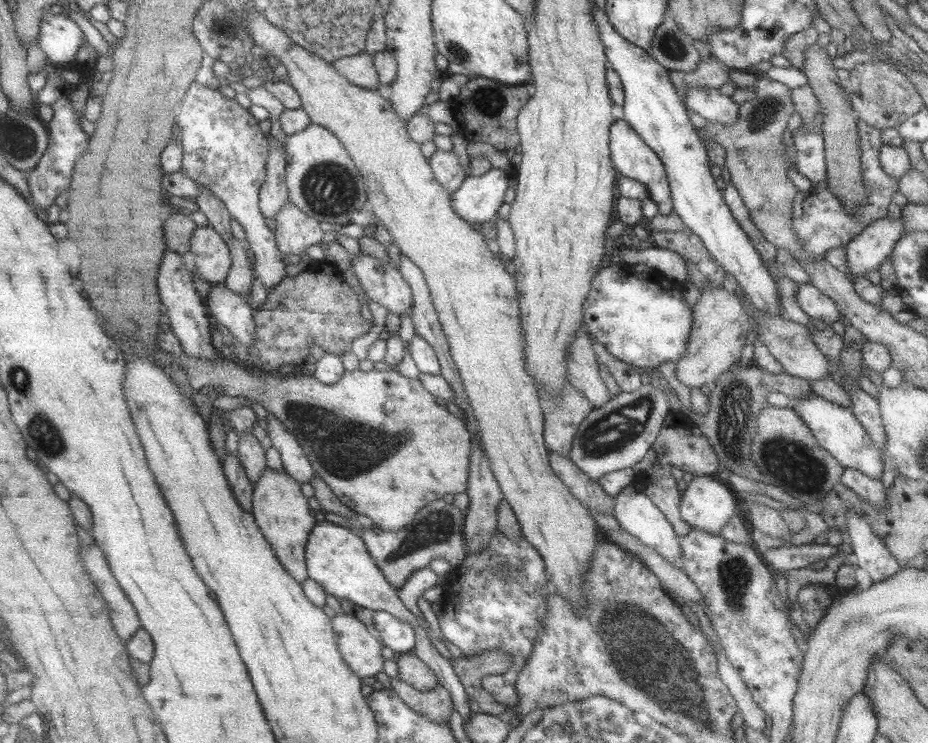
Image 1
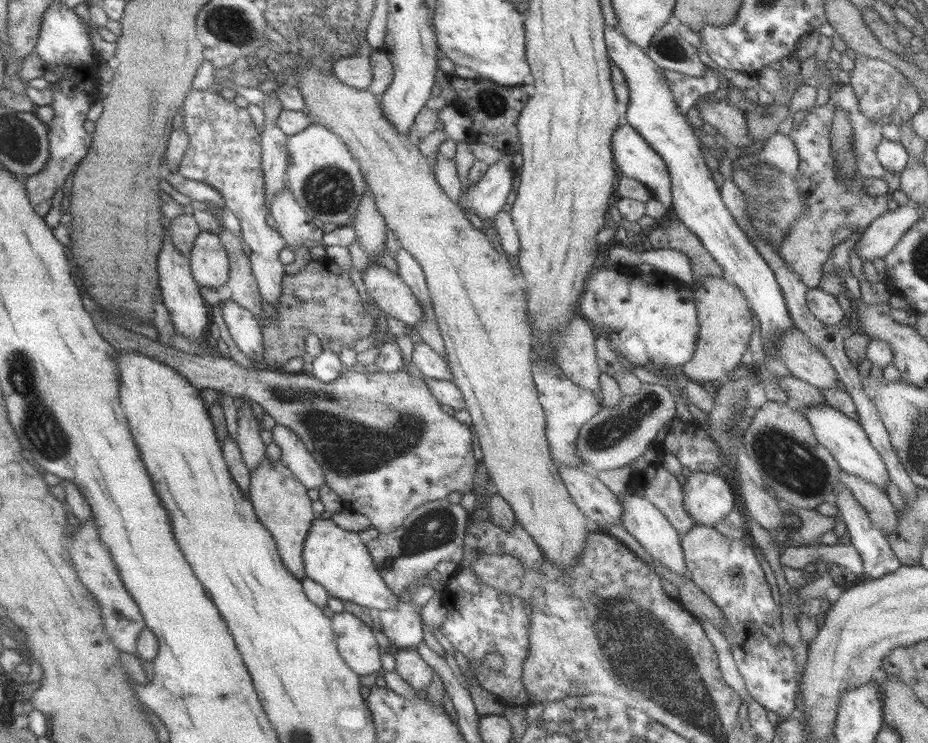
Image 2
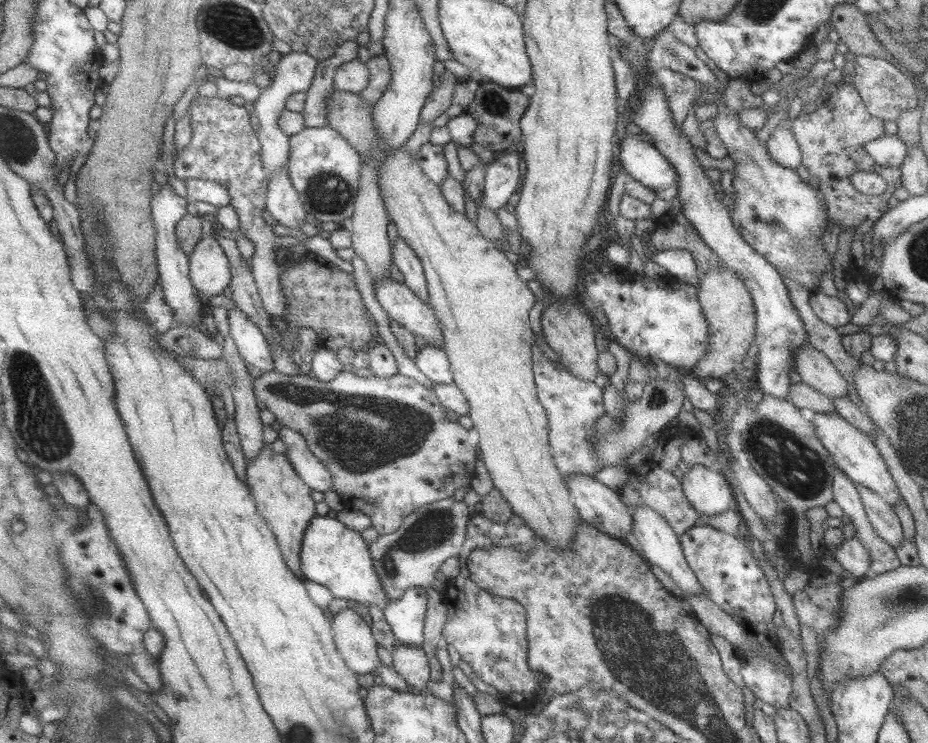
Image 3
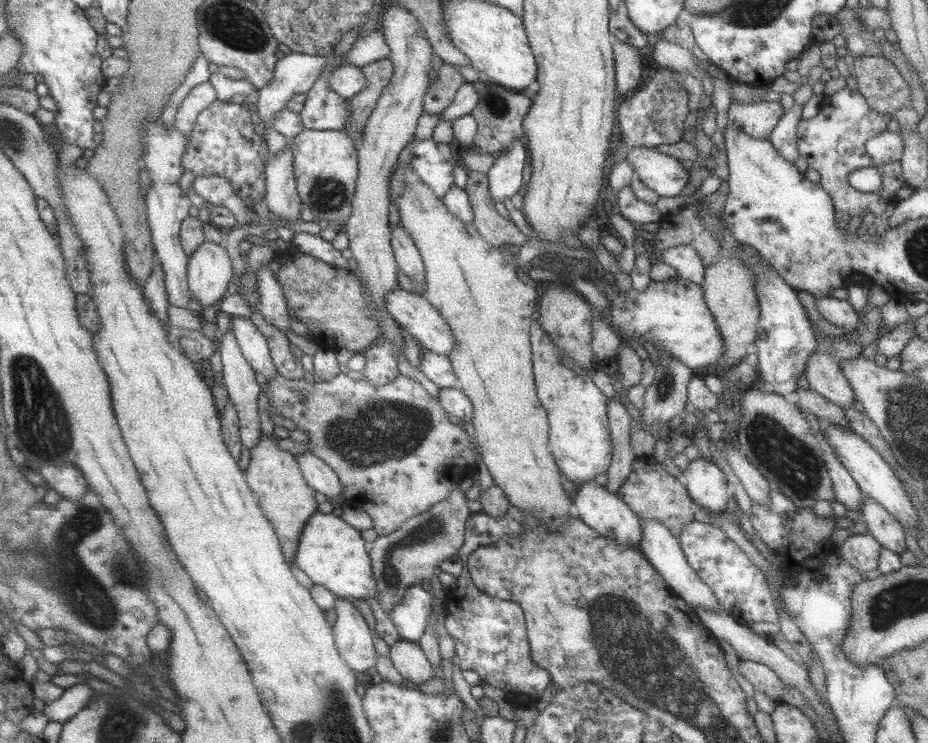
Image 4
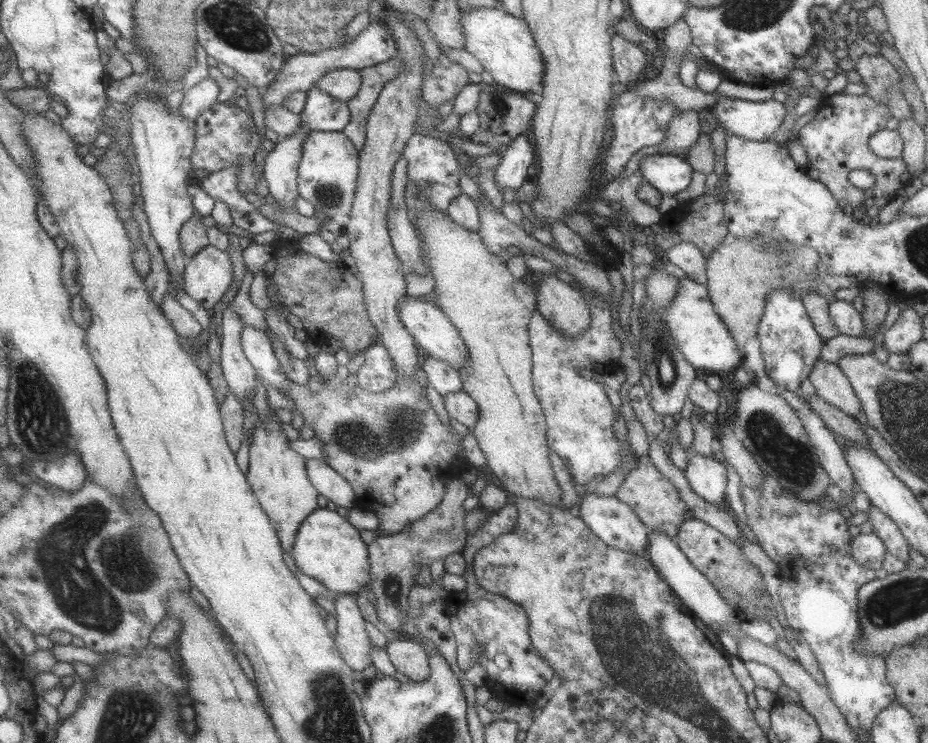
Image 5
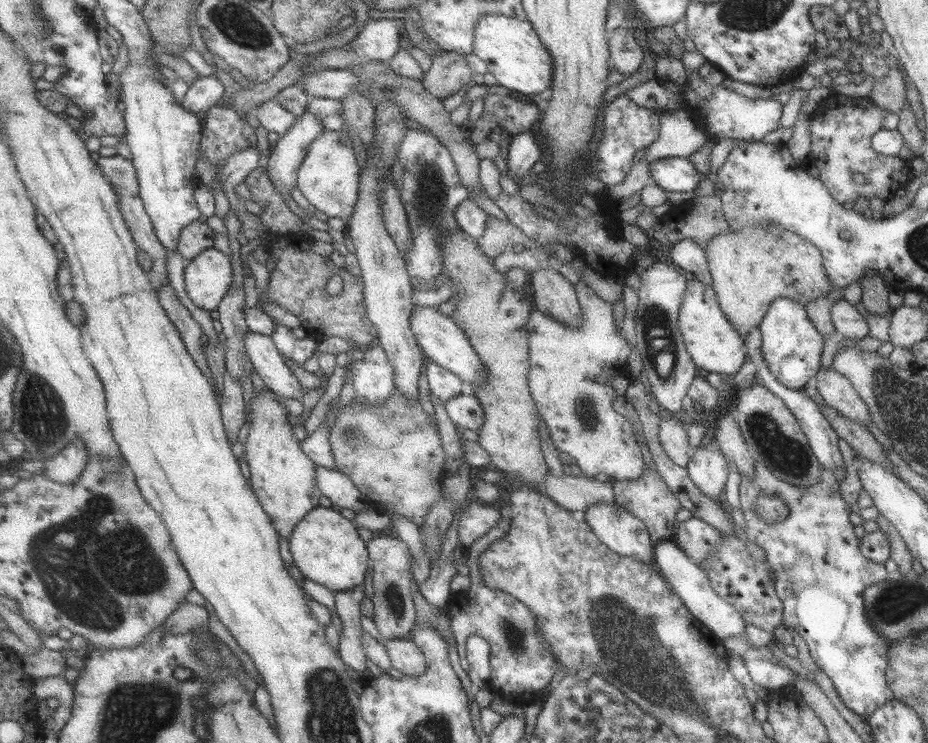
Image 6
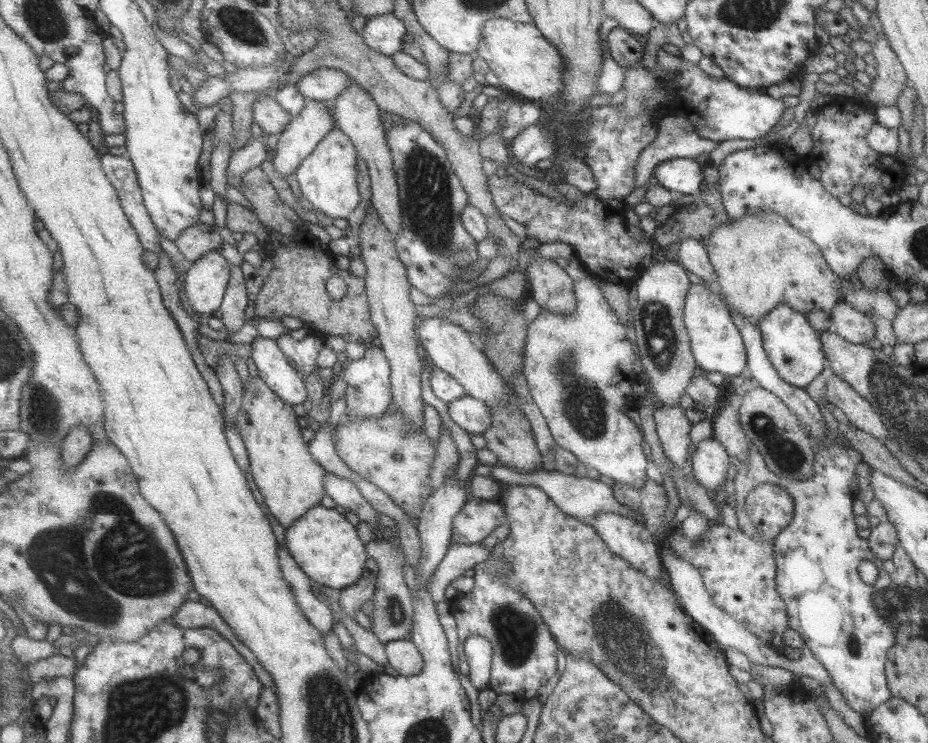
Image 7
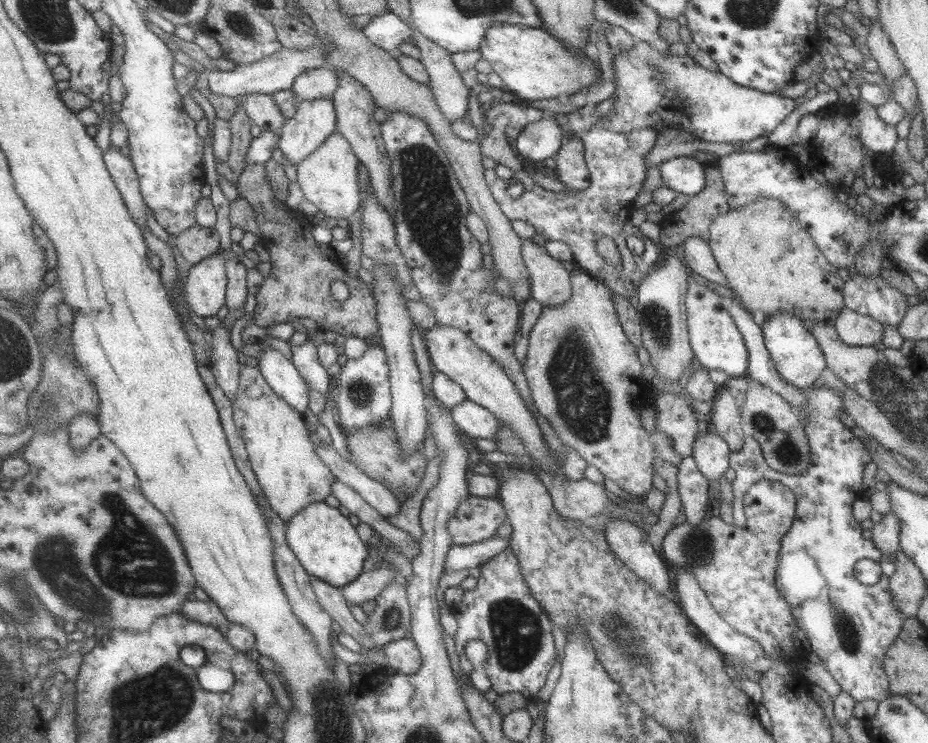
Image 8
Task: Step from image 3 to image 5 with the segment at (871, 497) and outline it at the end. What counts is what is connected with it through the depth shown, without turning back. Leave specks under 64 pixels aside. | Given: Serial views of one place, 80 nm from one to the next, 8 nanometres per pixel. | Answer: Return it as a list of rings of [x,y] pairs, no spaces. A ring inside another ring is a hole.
[[[870,505],[866,513],[868,515],[868,521],[873,526],[873,533],[885,545],[887,553],[901,560],[905,566],[911,565],[907,542],[905,542],[897,526],[887,515],[879,512],[876,506]]]

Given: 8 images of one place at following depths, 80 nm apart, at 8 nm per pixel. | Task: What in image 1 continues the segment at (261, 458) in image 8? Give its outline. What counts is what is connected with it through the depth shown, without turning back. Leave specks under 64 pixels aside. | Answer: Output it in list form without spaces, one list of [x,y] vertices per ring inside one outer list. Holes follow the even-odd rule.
[[[264,468],[262,475],[252,485],[252,510],[255,525],[269,543],[273,555],[285,572],[301,584],[307,579],[304,558],[308,534],[317,523],[309,514],[308,498],[301,494],[299,483],[293,480],[284,470]]]

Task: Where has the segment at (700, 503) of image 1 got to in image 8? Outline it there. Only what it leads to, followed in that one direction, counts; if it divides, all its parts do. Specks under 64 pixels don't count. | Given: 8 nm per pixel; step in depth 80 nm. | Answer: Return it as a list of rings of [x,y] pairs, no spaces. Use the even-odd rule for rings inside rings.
[[[708,431],[696,437],[690,455],[706,480],[718,480],[729,468],[729,453],[728,444],[720,436]]]

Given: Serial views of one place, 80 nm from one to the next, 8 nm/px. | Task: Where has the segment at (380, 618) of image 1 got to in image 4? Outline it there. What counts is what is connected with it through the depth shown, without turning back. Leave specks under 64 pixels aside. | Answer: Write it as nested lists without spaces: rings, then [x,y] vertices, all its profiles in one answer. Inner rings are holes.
[[[411,586],[401,598],[401,602],[388,612],[400,637],[399,640],[414,643],[419,640],[432,610],[430,597],[427,588]]]

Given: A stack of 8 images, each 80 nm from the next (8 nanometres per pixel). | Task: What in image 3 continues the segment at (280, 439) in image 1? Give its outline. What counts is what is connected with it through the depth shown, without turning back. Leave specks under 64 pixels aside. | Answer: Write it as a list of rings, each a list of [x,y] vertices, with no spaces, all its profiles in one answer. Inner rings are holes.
[[[283,427],[277,431],[277,438],[286,446],[284,455],[293,467],[295,474],[311,490],[325,492],[330,490],[332,478],[326,466],[315,458],[298,431]]]

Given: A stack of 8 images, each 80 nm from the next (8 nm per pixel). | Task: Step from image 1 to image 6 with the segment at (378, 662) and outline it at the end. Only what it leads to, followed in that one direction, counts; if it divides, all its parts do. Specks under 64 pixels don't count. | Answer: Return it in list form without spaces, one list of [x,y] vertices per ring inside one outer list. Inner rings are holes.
[[[359,586],[349,591],[335,591],[333,596],[335,610],[341,622],[338,656],[345,666],[363,674],[367,658],[361,648],[359,602],[364,597],[364,590]]]

